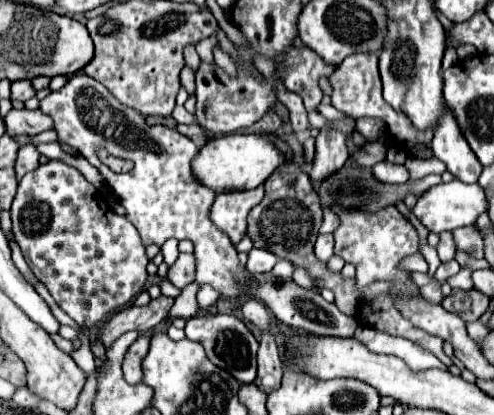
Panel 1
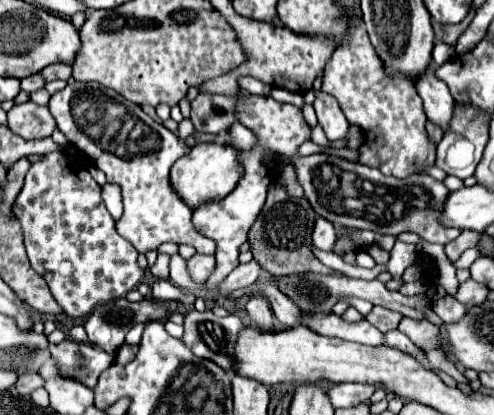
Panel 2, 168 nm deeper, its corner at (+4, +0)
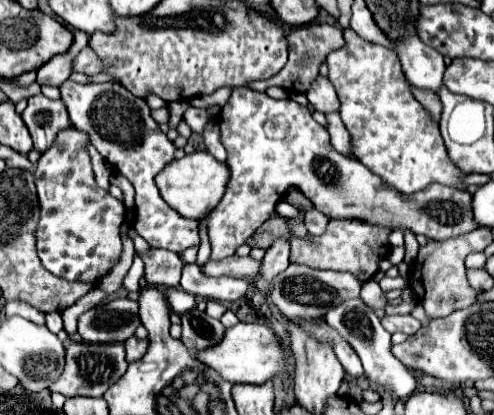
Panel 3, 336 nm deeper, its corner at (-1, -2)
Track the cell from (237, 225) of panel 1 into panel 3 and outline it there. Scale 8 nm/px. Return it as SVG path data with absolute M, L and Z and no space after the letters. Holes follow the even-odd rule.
M246 86L234 88L230 100L218 114L218 124L222 130L222 142L228 150L228 168L230 182L220 204L206 216L206 230L212 246L212 260L222 260L236 254L236 248L246 244L252 234L272 216L276 202L284 196L288 188L298 188L316 210L334 220L362 220L388 230L410 230L414 234L422 234L428 240L448 240L462 234L468 234L476 228L472 222L472 196L466 190L432 184L416 194L398 194L396 188L384 184L380 176L370 172L356 158L338 154L328 138L328 130L320 126L306 106L300 106L294 100L274 100L264 92L250 90Z

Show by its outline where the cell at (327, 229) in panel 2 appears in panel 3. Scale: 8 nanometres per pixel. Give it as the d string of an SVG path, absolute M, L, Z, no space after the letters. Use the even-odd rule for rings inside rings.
M310 208L310 210L304 212L304 224L306 224L306 230L308 230L308 234L312 234L312 236L324 234L324 230L328 228L328 222L330 222L330 218L324 216L322 212L318 212L316 208Z

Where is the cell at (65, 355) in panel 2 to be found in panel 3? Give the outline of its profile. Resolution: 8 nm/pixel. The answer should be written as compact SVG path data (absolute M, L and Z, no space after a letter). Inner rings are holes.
M72 342L66 346L66 364L60 378L50 386L50 392L64 396L94 396L100 398L128 368L124 344L84 344Z

